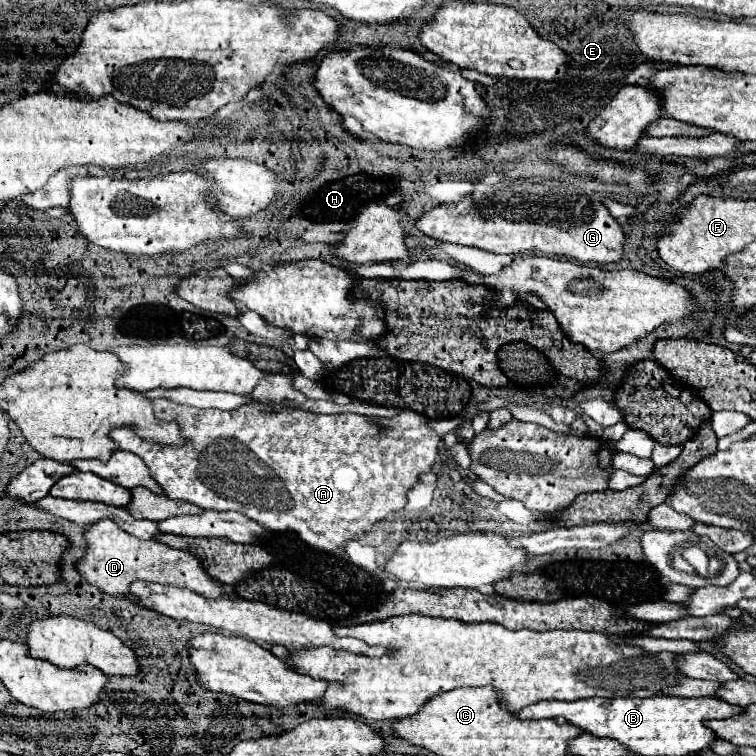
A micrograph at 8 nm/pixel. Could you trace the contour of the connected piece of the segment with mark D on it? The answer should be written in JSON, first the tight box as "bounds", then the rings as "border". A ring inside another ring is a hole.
{"bounds":[77,518,239,598],"border":[[[105,518],[89,526],[85,532],[85,540],[89,546],[83,560],[77,564],[77,570],[89,584],[97,586],[109,596],[125,598],[125,594],[129,594],[131,582],[143,580],[143,582],[159,582],[159,584],[189,588],[197,594],[205,594],[205,598],[221,598],[221,594],[239,598],[235,588],[227,588],[221,586],[219,582],[213,582],[213,578],[205,574],[205,568],[201,566],[201,562],[197,562],[197,558],[193,558],[193,554],[169,548],[155,540],[139,540],[121,530],[113,520]]]}

